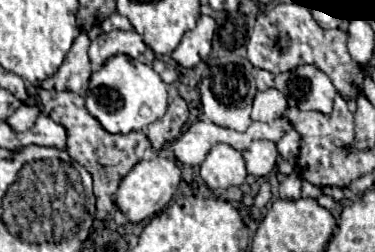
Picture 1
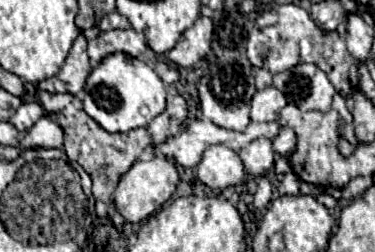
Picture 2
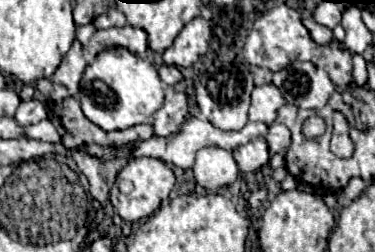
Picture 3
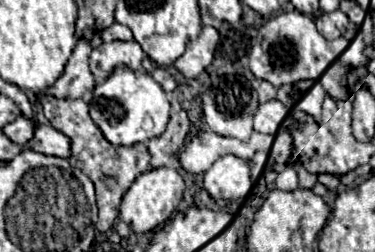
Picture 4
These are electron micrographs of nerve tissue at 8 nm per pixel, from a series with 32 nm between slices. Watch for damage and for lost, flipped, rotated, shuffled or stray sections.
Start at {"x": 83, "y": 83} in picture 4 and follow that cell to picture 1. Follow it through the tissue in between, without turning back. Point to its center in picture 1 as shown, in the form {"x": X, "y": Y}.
{"x": 74, "y": 75}

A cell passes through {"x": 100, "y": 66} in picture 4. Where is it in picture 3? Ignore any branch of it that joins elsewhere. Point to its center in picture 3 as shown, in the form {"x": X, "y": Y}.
{"x": 130, "y": 38}

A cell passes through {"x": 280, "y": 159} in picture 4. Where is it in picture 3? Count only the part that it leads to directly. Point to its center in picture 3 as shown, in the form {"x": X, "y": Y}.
{"x": 279, "y": 136}

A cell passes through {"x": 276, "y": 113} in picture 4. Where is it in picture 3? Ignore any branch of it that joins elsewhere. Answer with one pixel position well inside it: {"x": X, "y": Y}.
{"x": 266, "y": 101}

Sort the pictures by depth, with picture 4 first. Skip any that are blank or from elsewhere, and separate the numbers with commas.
4, 1, 2, 3

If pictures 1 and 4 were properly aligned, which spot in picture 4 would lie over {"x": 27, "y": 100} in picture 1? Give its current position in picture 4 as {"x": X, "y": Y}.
{"x": 27, "y": 109}

